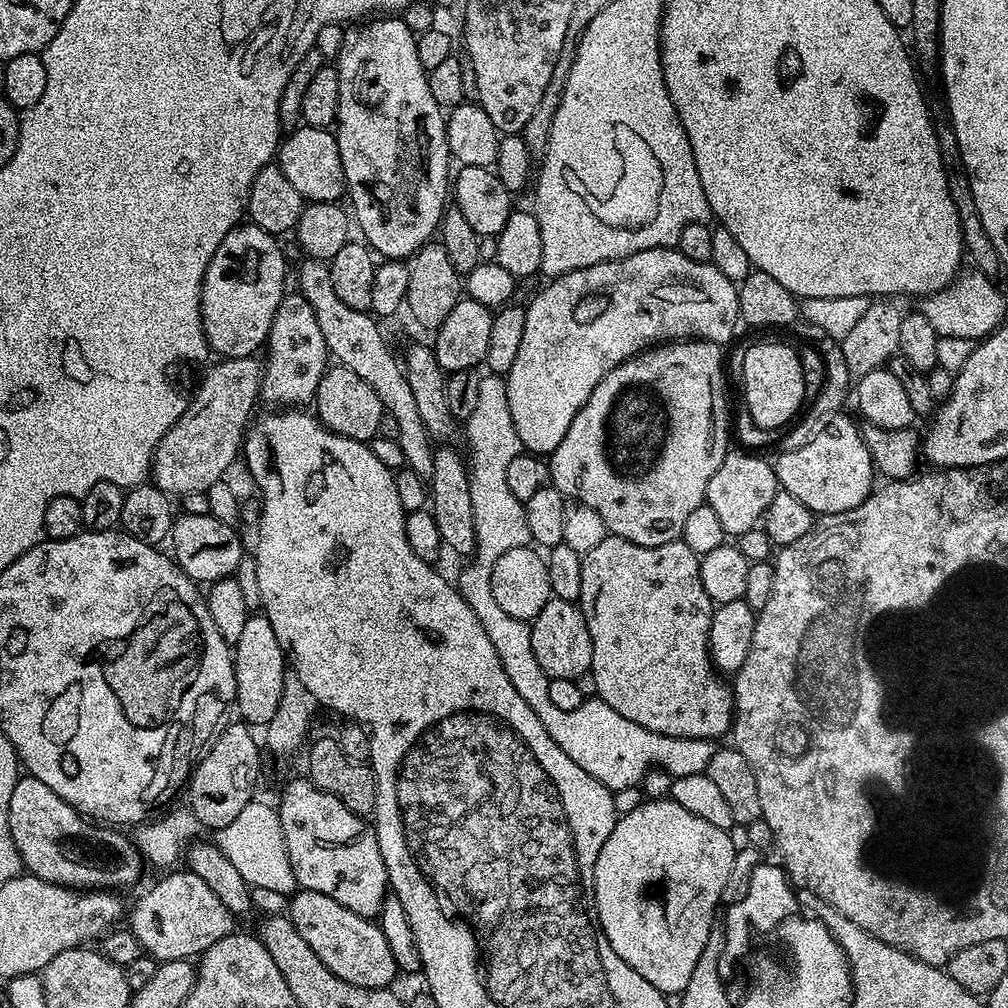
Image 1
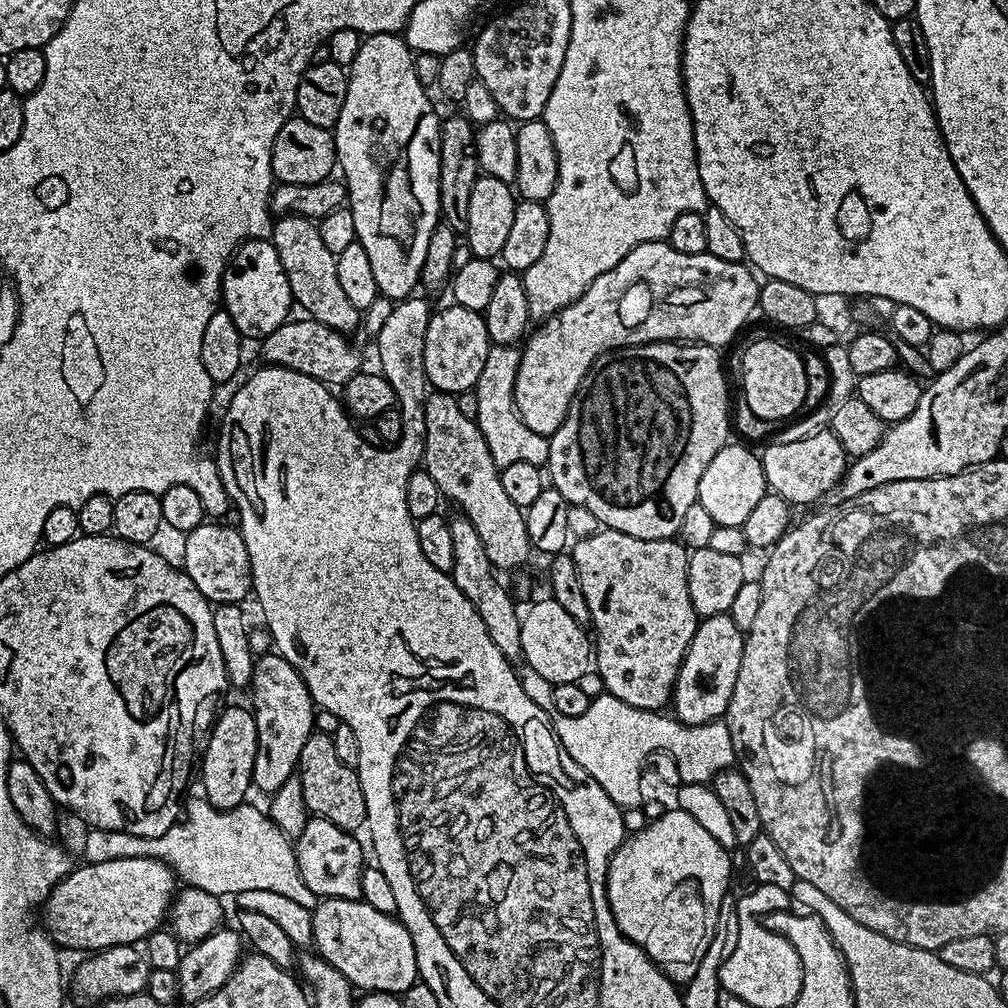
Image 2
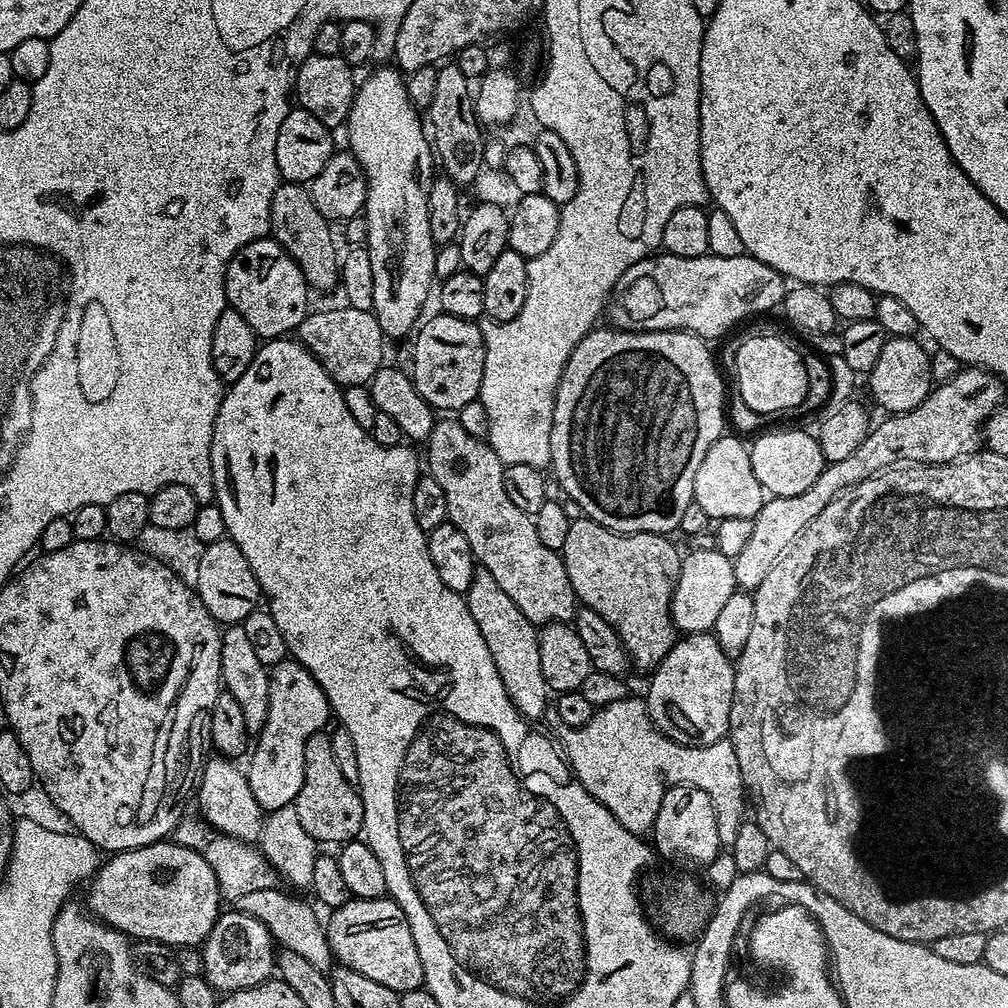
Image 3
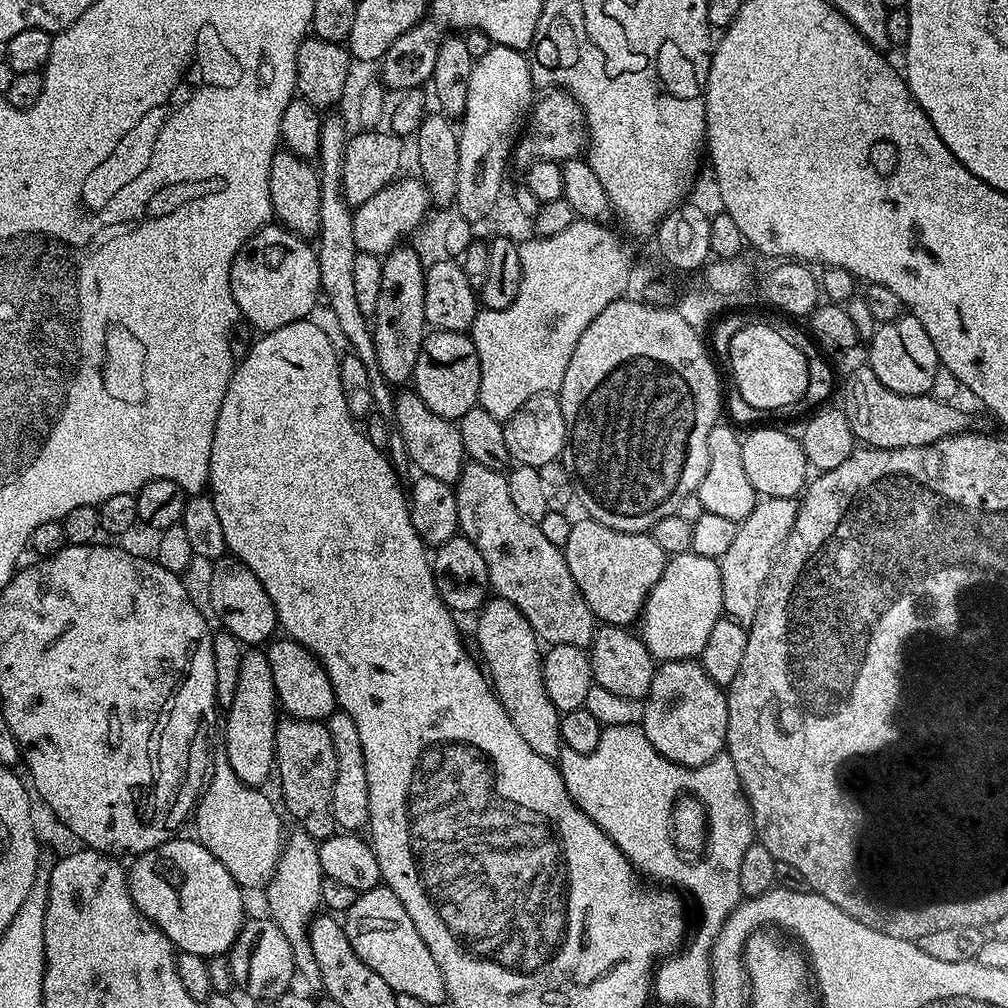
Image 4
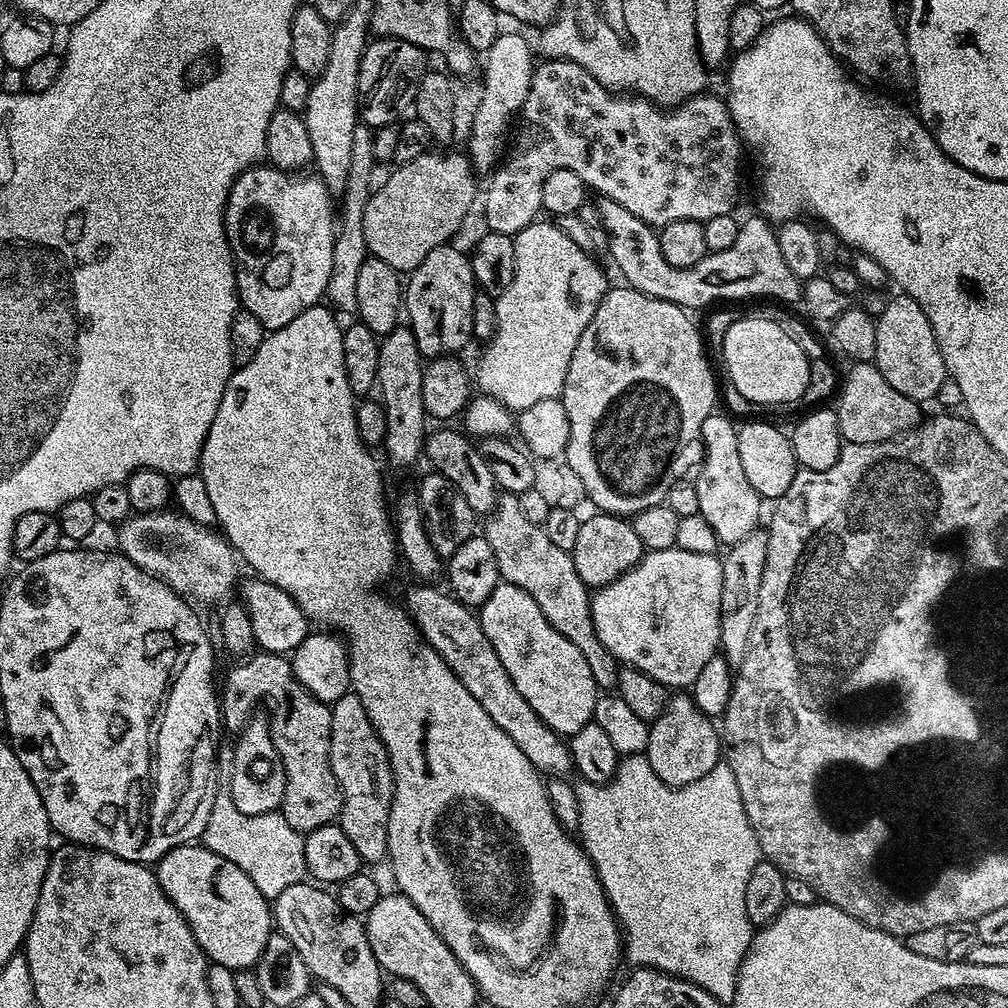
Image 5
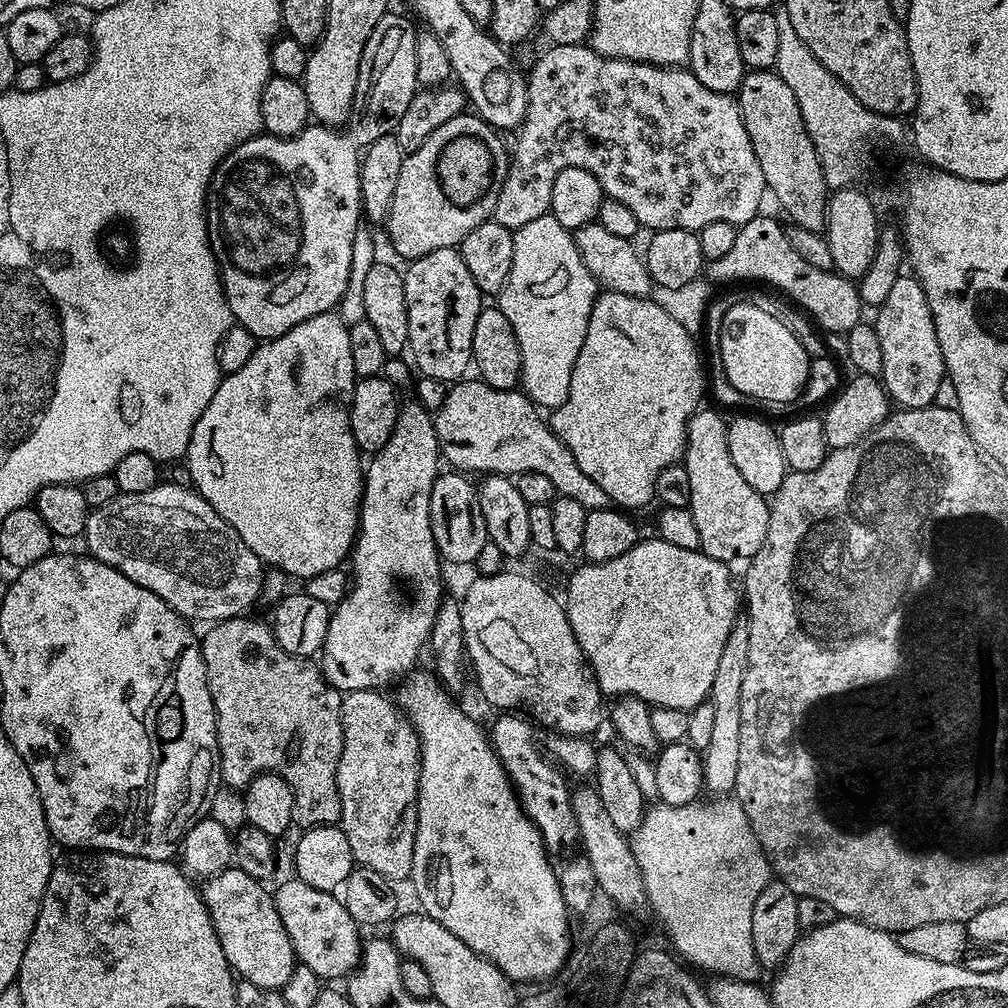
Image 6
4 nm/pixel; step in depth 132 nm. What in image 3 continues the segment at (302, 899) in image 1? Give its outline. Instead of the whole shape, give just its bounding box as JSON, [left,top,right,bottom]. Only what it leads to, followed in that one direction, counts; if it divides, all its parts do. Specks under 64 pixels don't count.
[326,898,424,992]

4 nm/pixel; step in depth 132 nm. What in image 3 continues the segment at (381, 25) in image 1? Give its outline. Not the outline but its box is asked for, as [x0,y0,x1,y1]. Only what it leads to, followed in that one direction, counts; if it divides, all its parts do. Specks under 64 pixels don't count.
[346,66,438,338]

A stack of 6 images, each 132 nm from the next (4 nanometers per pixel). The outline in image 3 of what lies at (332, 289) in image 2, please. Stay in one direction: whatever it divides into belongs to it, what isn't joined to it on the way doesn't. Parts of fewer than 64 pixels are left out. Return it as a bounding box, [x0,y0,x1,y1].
[270,182,340,292]

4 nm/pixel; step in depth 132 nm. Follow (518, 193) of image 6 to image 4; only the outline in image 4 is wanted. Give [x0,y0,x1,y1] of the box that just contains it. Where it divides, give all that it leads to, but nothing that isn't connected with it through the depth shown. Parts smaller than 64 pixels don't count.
[515,90,588,166]

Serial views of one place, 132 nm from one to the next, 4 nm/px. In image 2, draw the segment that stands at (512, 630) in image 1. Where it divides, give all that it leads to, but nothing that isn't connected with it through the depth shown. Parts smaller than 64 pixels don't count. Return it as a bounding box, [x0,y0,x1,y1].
[474,346,738,809]

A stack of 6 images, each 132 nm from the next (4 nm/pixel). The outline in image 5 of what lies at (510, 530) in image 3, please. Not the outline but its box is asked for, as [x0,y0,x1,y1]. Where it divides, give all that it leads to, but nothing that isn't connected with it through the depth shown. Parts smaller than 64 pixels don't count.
[482,494,621,689]

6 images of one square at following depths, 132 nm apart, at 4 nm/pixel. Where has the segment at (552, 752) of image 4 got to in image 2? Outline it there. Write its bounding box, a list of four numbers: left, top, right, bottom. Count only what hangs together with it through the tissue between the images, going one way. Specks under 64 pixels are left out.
[448,514,522,662]

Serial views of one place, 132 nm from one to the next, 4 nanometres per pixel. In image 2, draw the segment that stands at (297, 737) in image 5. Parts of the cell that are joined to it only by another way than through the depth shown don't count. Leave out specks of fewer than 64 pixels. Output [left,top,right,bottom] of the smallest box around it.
[298,730,368,834]

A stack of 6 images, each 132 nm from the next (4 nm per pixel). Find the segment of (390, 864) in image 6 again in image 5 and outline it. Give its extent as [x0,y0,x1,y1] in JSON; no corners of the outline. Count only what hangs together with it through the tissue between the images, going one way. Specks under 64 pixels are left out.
[330,691,392,865]

